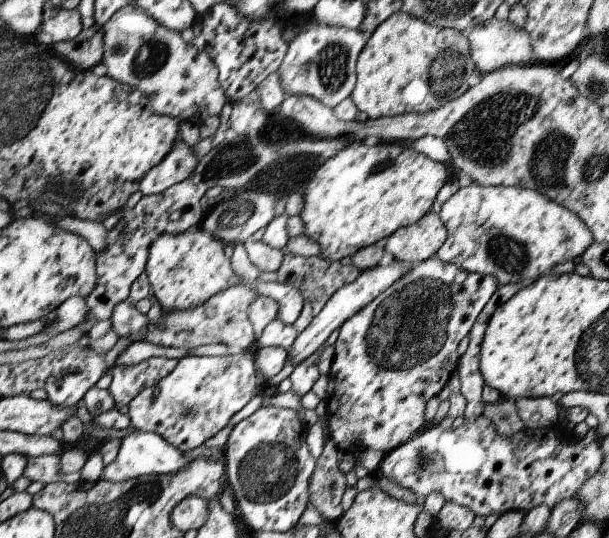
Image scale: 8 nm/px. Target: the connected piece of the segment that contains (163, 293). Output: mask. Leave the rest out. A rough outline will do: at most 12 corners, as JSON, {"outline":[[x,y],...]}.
{"outline":[[199,225],[149,248],[151,296],[189,311],[238,284]]}

